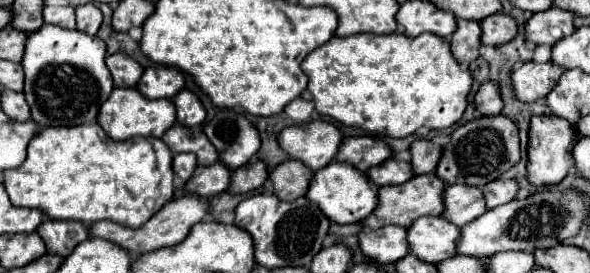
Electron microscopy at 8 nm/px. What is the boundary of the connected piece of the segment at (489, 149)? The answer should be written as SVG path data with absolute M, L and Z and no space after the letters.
M489 115L473 119L461 125L451 141L443 149L443 157L435 169L435 175L449 183L447 175L463 175L461 183L483 187L495 179L499 179L505 171L509 171L515 163L519 163L519 129L517 125L503 115Z

